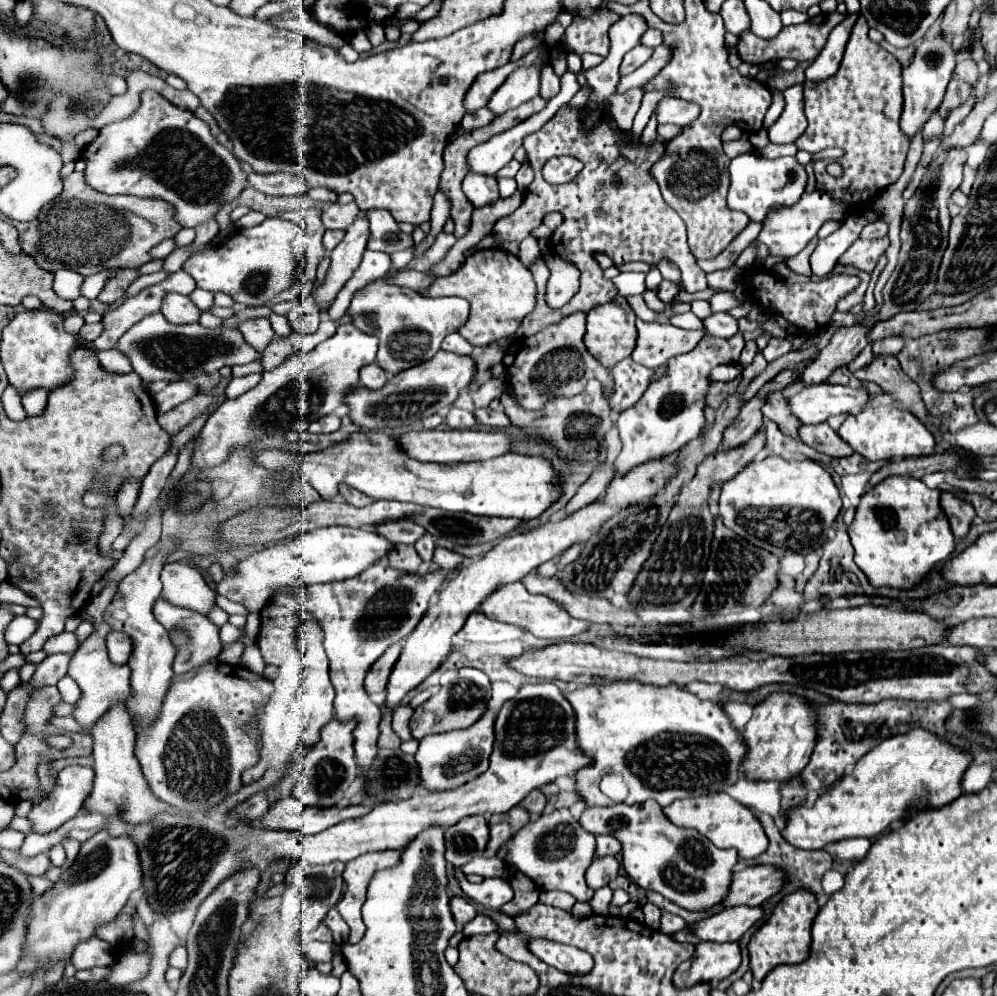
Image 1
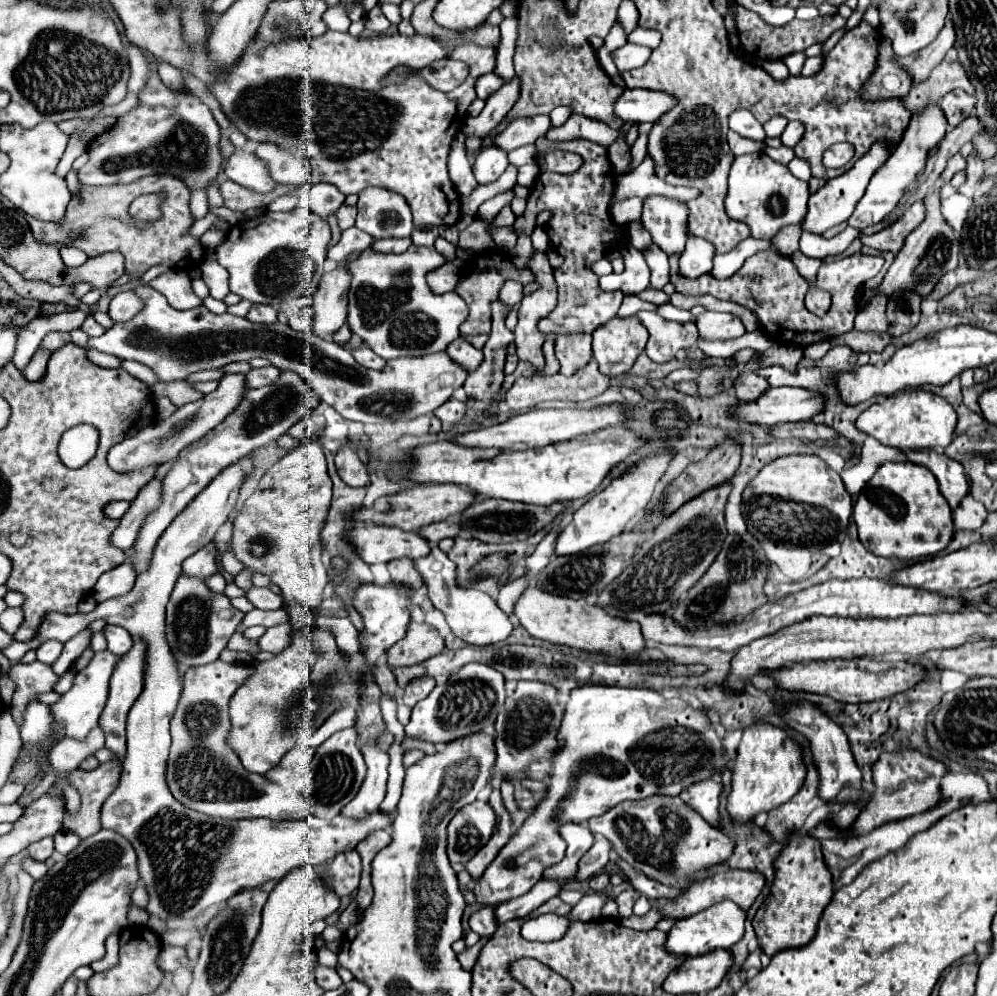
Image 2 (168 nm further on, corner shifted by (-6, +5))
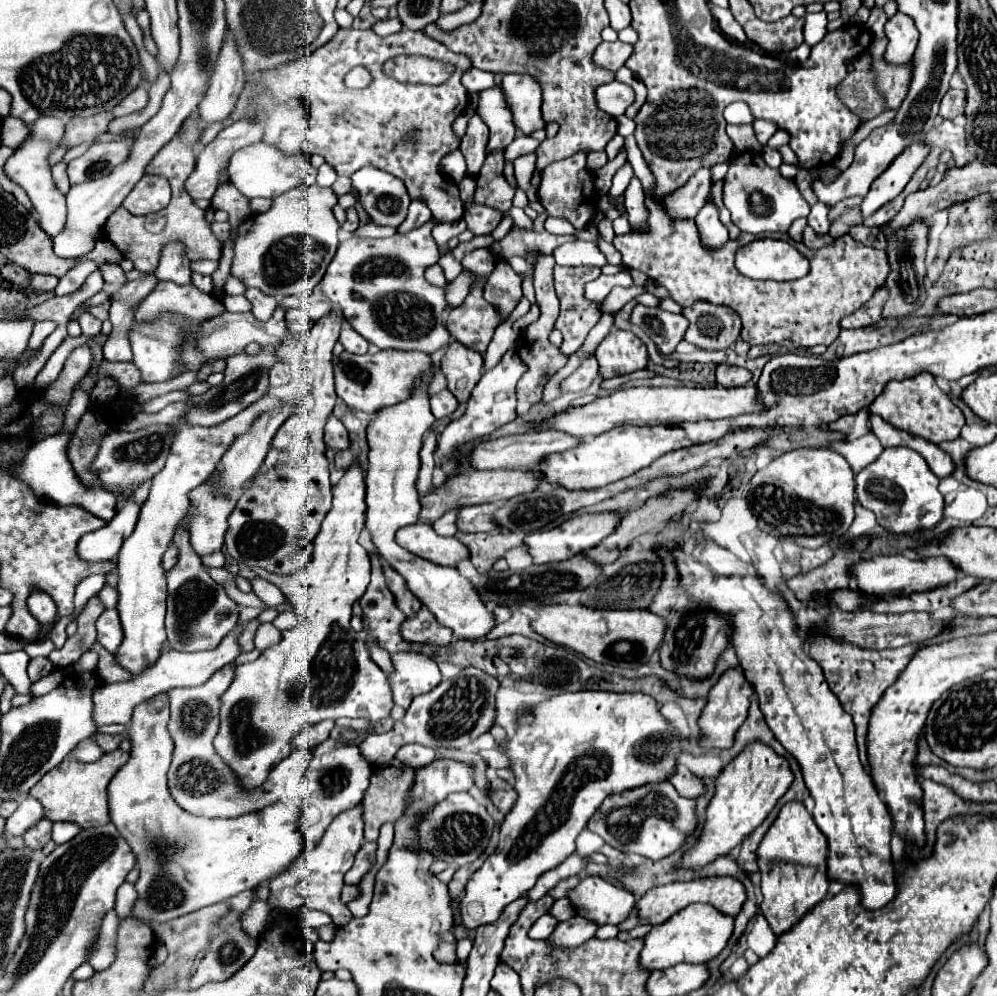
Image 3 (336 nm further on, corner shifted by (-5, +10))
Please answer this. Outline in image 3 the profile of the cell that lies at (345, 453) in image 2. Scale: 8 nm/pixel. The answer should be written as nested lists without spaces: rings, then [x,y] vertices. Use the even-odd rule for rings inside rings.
[[[331,416],[325,426],[325,442],[327,442],[327,446],[337,448],[337,450],[345,450],[351,444],[347,428],[335,416]]]

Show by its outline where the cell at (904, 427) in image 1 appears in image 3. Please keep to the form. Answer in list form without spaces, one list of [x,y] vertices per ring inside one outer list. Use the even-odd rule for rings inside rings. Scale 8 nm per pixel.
[[[921,372],[913,378],[901,382],[889,382],[881,396],[869,406],[869,412],[881,416],[897,430],[905,430],[913,436],[921,436],[933,444],[941,444],[945,440],[955,440],[965,426],[963,412],[951,402],[949,394],[945,394],[937,384],[935,378],[927,372]]]

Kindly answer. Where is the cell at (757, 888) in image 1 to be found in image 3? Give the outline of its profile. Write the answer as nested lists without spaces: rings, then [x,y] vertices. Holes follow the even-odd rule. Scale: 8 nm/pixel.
[[[707,876],[707,878],[695,878],[695,880],[689,880],[689,882],[671,882],[671,884],[665,884],[665,886],[655,886],[651,890],[647,890],[639,902],[637,902],[637,914],[643,922],[649,922],[649,924],[661,924],[665,922],[667,918],[671,918],[673,914],[681,912],[685,906],[689,904],[695,904],[695,902],[707,902],[707,904],[713,904],[717,910],[725,912],[725,914],[731,914],[731,916],[737,916],[743,902],[747,898],[747,892],[745,892],[745,886],[733,878],[733,876]]]

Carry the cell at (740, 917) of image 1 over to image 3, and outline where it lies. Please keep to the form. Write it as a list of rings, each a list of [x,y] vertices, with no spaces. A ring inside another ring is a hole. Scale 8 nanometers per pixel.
[[[687,906],[685,910],[673,914],[673,918],[667,922],[653,926],[653,930],[645,936],[645,946],[639,956],[641,964],[647,970],[663,970],[679,962],[709,962],[727,946],[727,940],[733,934],[733,926],[735,918],[729,914],[717,914],[713,906]]]

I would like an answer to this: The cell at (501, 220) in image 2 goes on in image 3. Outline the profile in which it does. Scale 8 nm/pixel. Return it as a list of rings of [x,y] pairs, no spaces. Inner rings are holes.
[[[517,136],[505,150],[505,160],[513,162],[517,156],[523,156],[523,154],[531,154],[535,152],[535,148],[539,146],[539,140],[531,138],[531,136]]]

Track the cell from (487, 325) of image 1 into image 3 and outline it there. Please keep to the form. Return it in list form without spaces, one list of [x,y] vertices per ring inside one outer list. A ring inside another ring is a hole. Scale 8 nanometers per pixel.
[[[475,278],[465,302],[447,312],[447,330],[471,350],[485,354],[495,328],[503,320],[496,309],[483,300],[483,278]]]

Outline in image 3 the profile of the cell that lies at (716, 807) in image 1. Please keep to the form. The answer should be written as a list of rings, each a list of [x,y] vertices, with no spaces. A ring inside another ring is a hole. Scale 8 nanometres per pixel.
[[[677,764],[675,774],[671,776],[671,784],[675,786],[675,790],[677,790],[681,796],[693,798],[693,800],[697,800],[699,796],[703,796],[703,794],[707,792],[705,782],[703,782],[699,776],[695,776],[695,774],[693,774],[687,766],[683,766],[683,764]]]

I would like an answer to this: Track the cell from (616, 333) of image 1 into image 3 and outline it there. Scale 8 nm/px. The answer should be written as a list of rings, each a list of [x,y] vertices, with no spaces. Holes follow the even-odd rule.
[[[613,328],[595,350],[599,362],[599,374],[603,378],[613,378],[629,374],[647,366],[647,348],[633,334],[619,328]]]

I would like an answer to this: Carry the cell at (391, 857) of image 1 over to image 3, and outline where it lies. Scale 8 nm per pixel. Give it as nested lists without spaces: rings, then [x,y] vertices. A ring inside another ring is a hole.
[[[393,758],[393,762],[389,764],[383,764],[379,768],[373,770],[371,774],[371,784],[365,792],[365,798],[363,798],[363,818],[365,818],[365,840],[369,842],[377,842],[377,836],[379,836],[379,826],[387,820],[395,822],[401,814],[403,814],[403,808],[405,808],[405,796],[413,784],[413,776],[415,776],[415,770],[405,766],[403,762],[399,762],[397,758]]]

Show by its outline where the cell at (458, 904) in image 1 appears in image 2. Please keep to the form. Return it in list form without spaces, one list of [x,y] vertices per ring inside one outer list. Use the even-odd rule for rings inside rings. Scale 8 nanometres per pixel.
[[[482,907],[480,911],[474,911],[470,915],[470,929],[474,933],[478,933],[480,937],[490,939],[496,933],[496,929],[498,929],[494,907]]]

